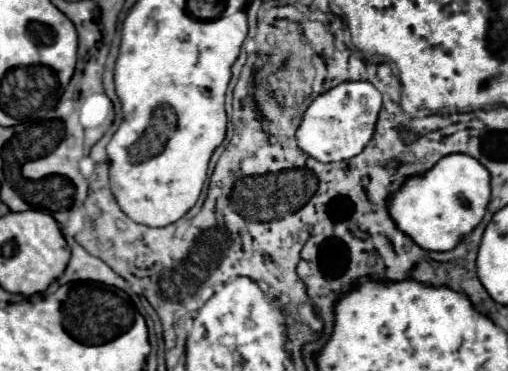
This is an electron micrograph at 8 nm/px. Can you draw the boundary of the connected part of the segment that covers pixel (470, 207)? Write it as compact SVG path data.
M452 153L442 157L428 173L420 177L410 177L402 183L402 187L388 197L388 213L392 213L392 221L402 233L408 233L422 249L426 251L450 251L454 249L470 231L482 221L486 205L490 199L490 173L480 161L466 153Z

